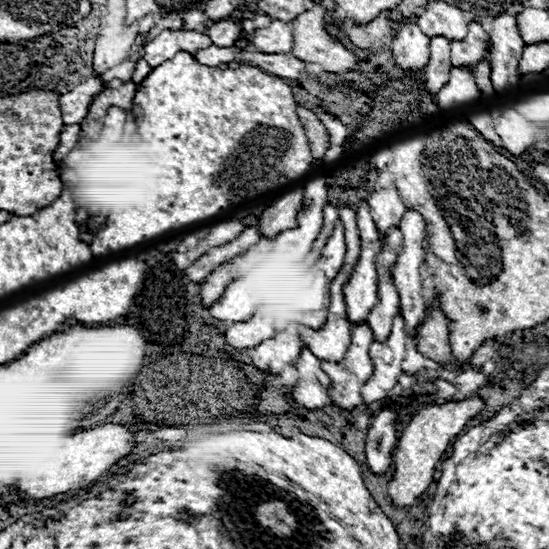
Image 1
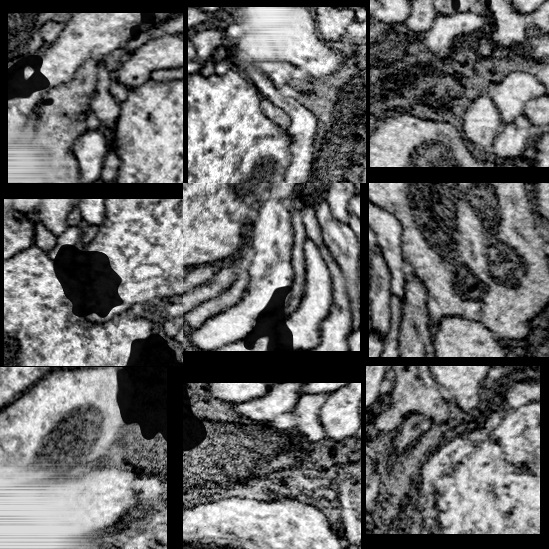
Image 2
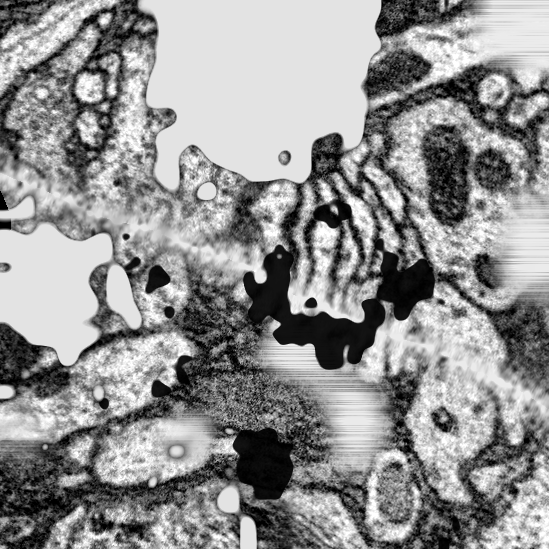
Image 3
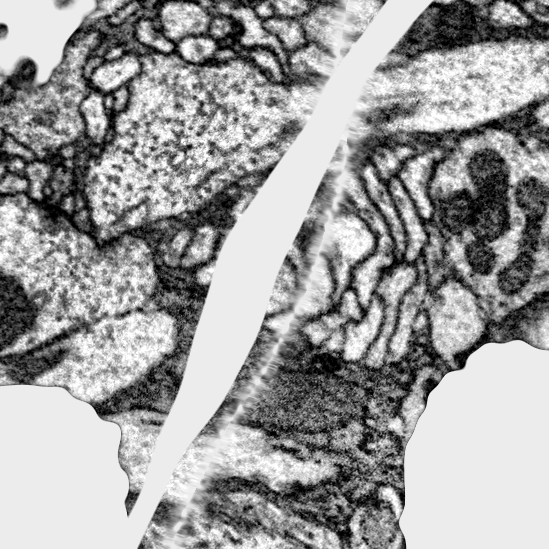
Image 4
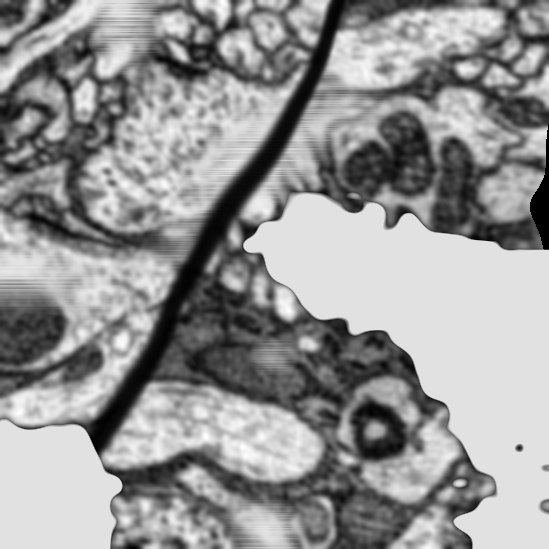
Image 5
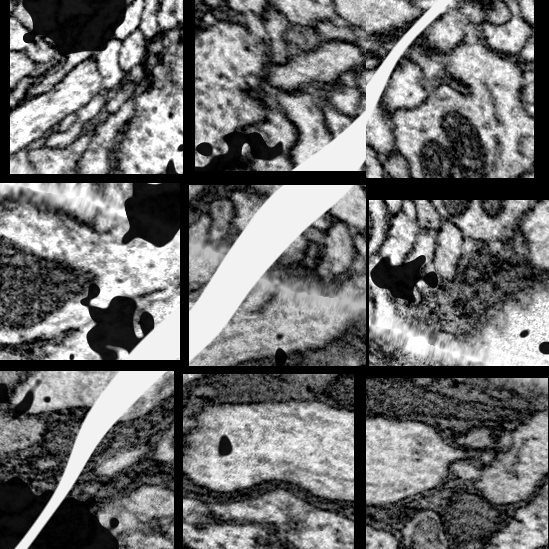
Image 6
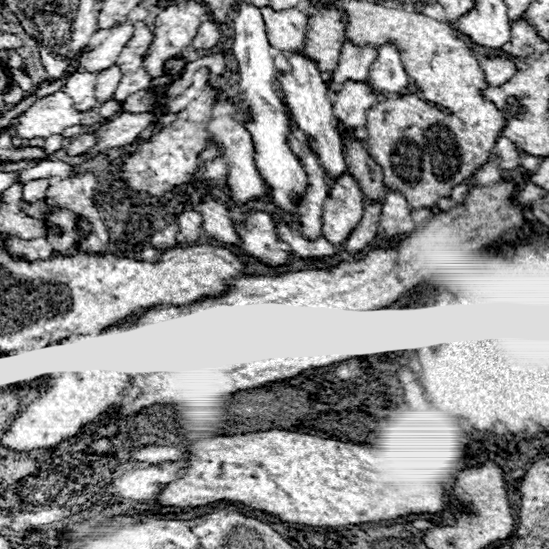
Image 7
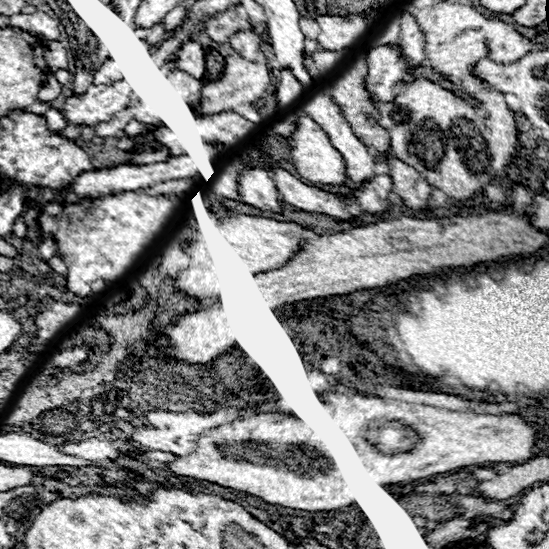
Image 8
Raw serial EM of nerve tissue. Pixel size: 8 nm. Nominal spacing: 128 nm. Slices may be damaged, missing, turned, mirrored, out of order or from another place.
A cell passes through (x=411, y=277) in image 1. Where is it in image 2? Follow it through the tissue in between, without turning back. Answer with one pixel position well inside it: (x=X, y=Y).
(x=386, y=229)

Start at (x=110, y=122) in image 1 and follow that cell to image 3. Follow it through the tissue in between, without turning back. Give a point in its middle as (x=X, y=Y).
(x=89, y=86)

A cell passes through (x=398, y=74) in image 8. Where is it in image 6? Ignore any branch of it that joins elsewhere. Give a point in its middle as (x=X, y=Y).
(x=373, y=126)

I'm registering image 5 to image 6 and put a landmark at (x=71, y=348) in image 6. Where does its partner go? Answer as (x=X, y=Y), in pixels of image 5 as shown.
(x=69, y=373)

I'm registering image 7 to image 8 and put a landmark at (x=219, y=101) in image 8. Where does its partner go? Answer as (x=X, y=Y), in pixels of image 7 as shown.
(x=176, y=106)

